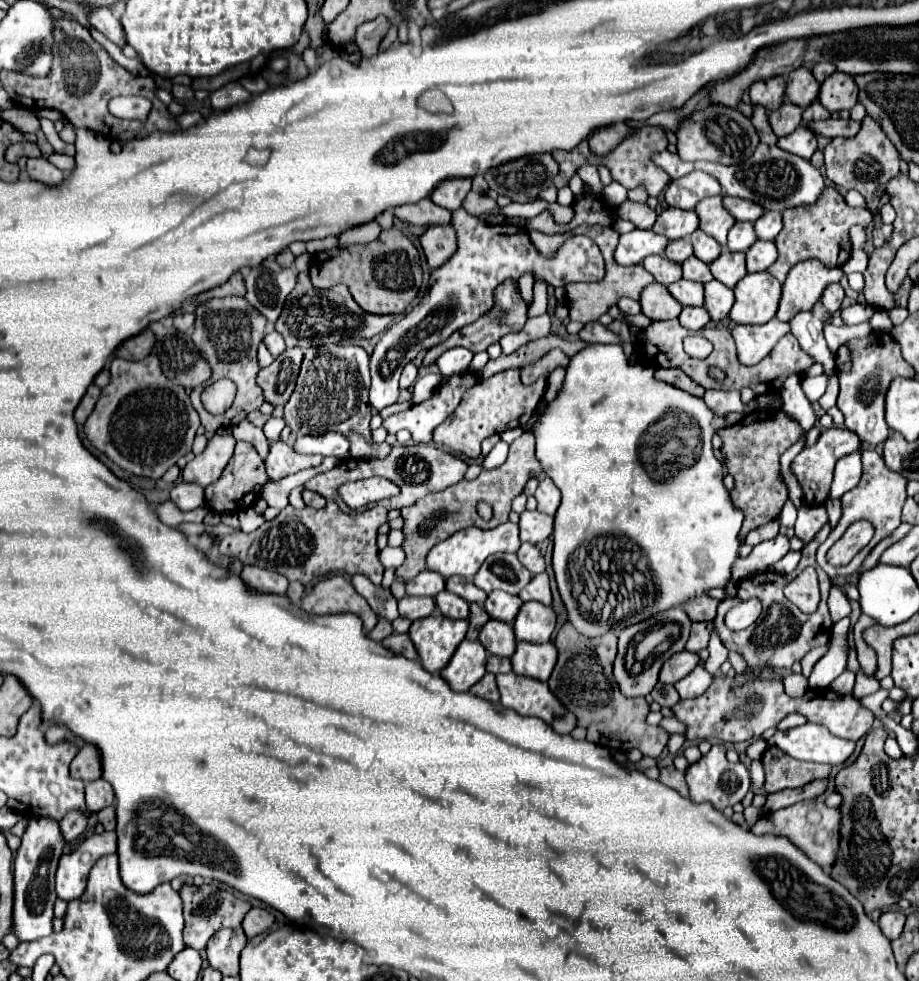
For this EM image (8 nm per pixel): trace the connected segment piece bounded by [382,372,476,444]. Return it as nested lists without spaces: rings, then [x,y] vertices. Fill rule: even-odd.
[[[466,372],[462,376],[450,376],[444,384],[440,384],[434,390],[434,394],[426,402],[388,416],[382,422],[382,426],[386,428],[388,434],[396,434],[398,430],[408,430],[416,444],[430,442],[432,430],[456,410],[462,394],[474,384],[476,384],[476,374],[472,372]]]

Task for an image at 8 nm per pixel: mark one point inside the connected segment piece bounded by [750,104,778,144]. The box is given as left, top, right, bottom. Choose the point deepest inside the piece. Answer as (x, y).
(759, 118)

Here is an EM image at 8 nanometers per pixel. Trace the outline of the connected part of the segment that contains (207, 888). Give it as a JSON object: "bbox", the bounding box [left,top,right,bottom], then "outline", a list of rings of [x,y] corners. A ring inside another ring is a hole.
{"bbox":[180,884,252,950],"outline":[[[182,884],[180,888],[180,898],[184,902],[184,918],[186,918],[186,928],[184,928],[184,944],[194,948],[194,950],[204,950],[206,942],[212,938],[214,932],[220,928],[238,928],[244,914],[252,908],[248,902],[246,906],[236,906],[236,896],[228,890],[220,890],[214,884]]]}

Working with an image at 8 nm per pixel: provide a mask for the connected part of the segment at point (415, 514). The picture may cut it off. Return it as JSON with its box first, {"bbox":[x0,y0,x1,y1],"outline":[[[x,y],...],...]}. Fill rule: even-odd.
{"bbox":[396,430,542,582],"outline":[[[526,430],[520,438],[516,438],[510,444],[510,454],[506,462],[498,468],[492,470],[482,470],[478,478],[474,480],[460,480],[458,484],[442,490],[428,494],[426,498],[418,500],[414,506],[402,508],[400,516],[404,518],[404,542],[402,548],[406,552],[406,560],[400,570],[396,570],[396,578],[402,578],[404,582],[410,582],[420,570],[426,570],[426,554],[442,540],[450,538],[454,532],[468,528],[468,526],[478,526],[478,528],[494,528],[500,526],[508,520],[510,514],[510,502],[516,494],[520,494],[530,478],[538,478],[542,474],[540,460],[536,460],[534,454],[534,432]],[[478,502],[486,502],[492,506],[492,518],[484,520],[480,518],[476,506]]]}

